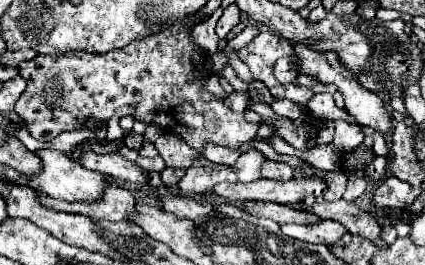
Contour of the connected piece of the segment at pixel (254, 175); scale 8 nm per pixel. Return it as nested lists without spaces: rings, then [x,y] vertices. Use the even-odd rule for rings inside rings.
[[[259,151],[241,153],[239,161],[233,165],[237,171],[237,179],[241,183],[251,183],[251,181],[259,179],[261,177],[261,163],[263,163],[263,155]]]

